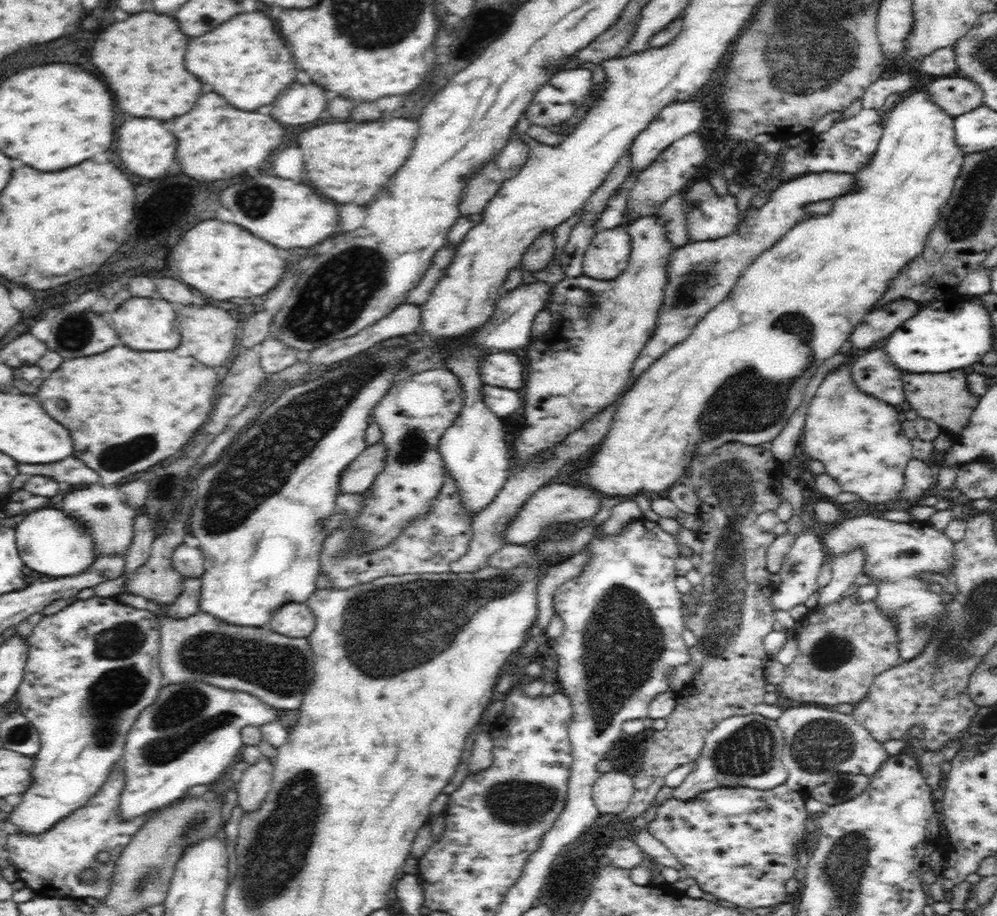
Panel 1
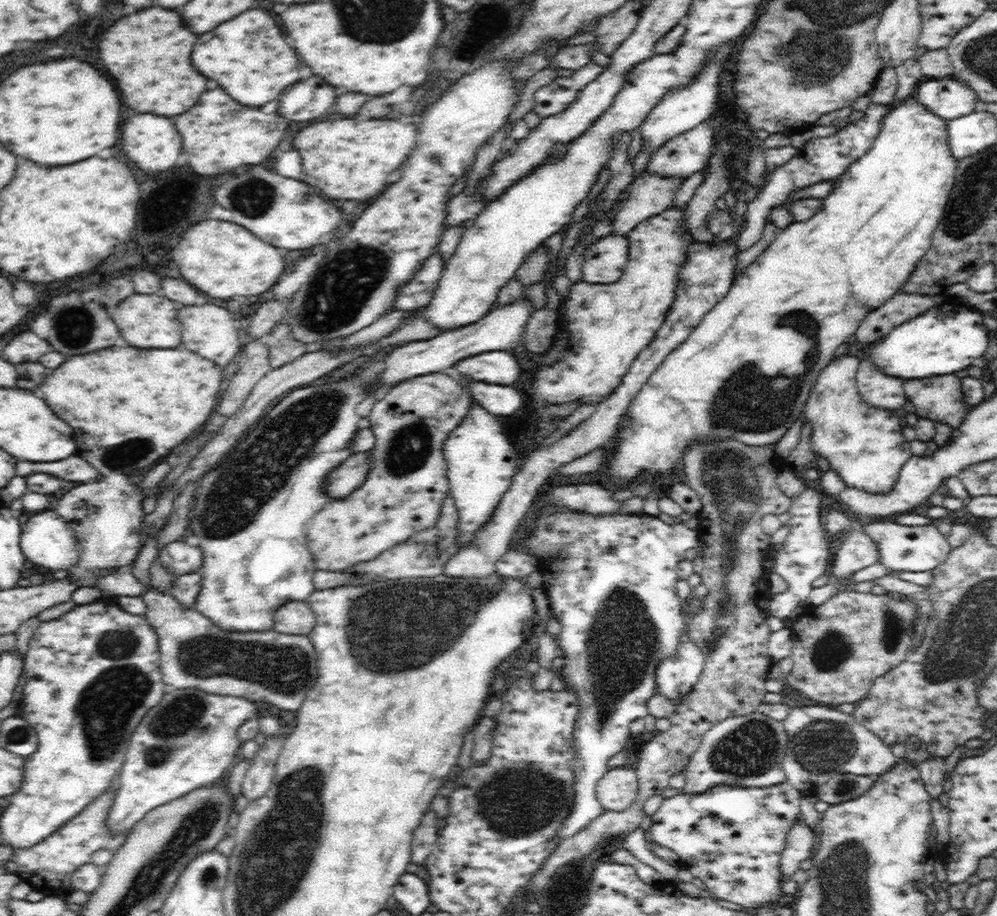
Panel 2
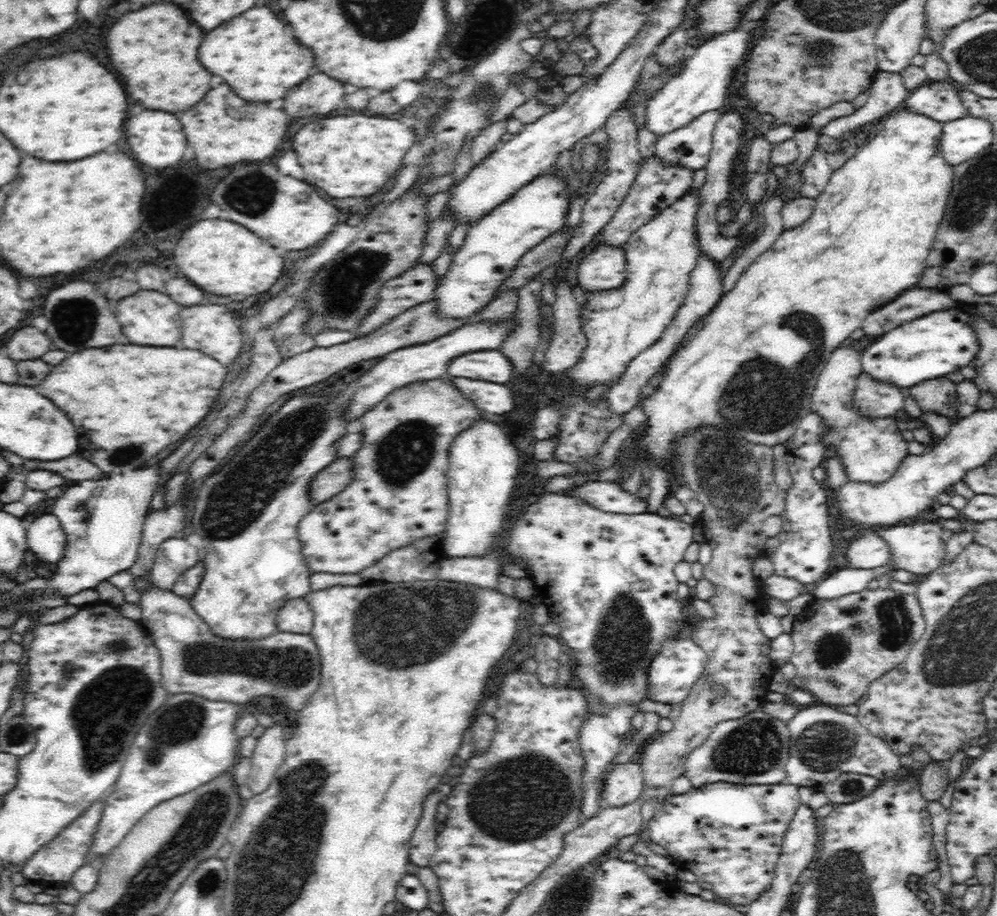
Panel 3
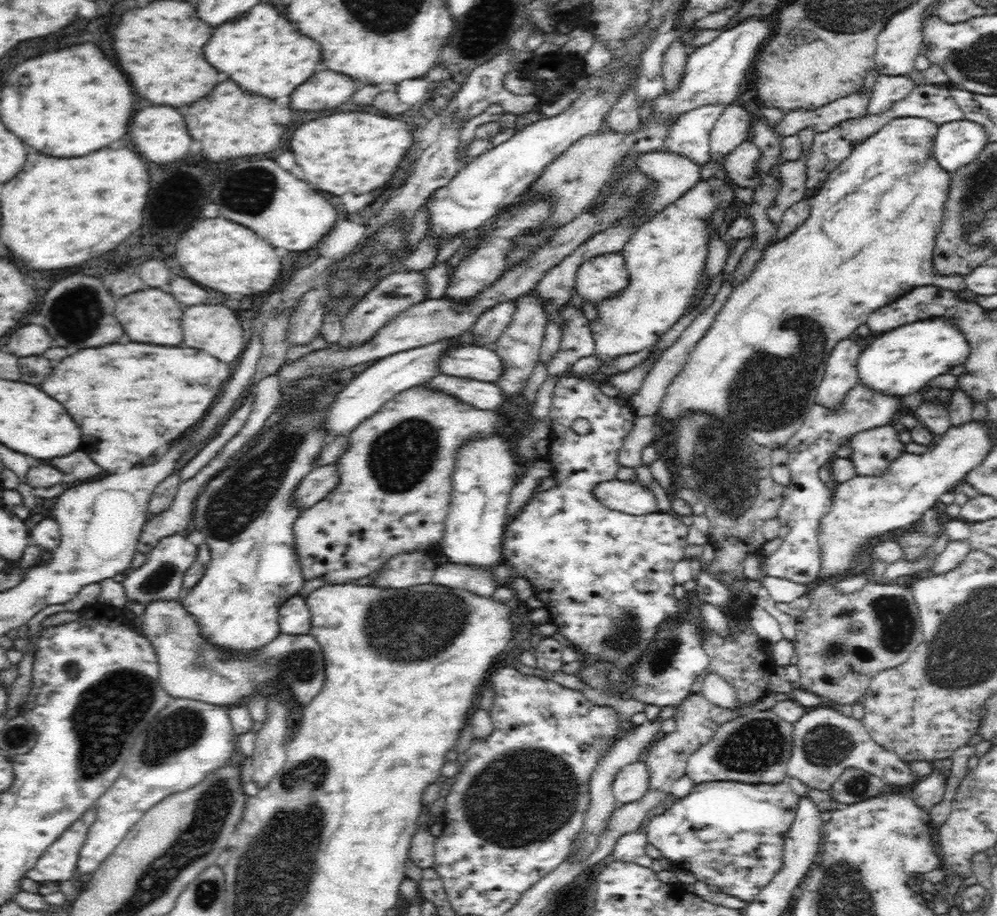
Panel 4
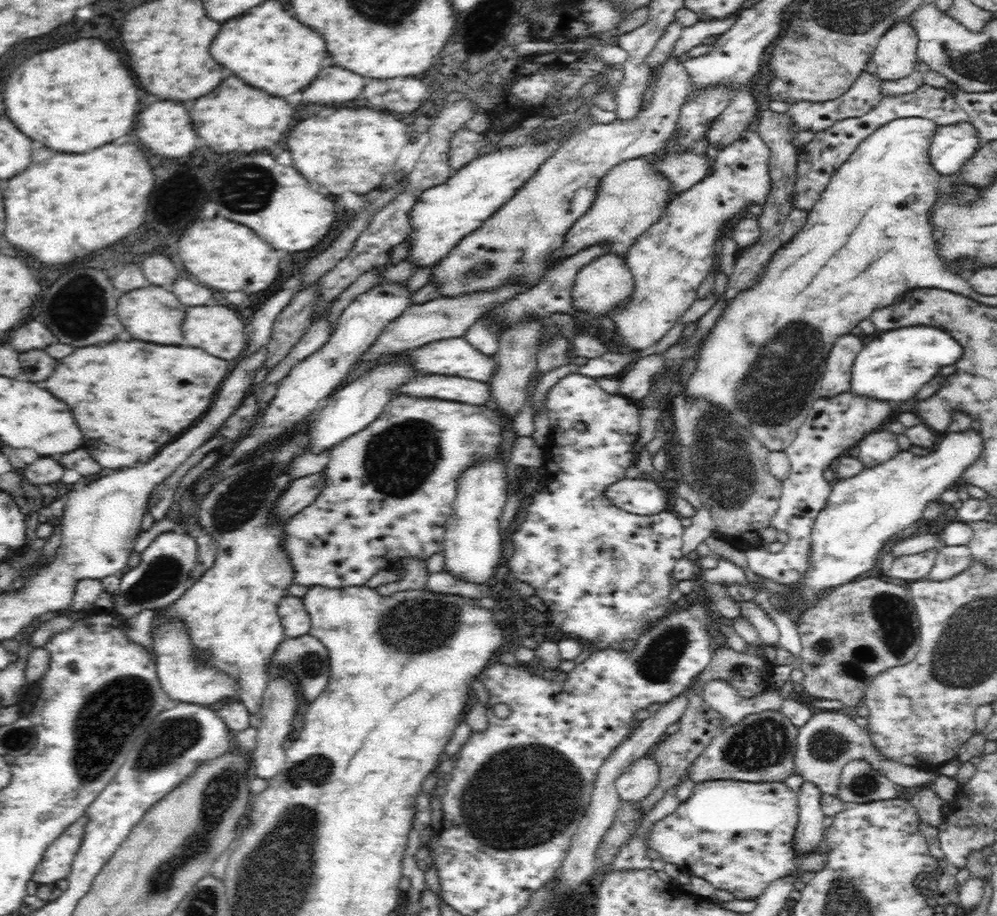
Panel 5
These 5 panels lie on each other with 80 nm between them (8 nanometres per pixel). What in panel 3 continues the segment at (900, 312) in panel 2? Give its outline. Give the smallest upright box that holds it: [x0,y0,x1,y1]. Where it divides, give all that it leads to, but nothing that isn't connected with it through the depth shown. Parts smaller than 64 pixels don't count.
[862,287,961,336]

